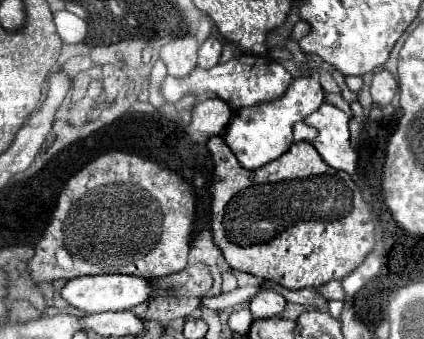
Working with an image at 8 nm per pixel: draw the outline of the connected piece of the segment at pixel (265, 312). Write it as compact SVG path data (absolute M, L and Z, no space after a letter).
M259 287L259 293L249 301L249 307L251 307L251 313L255 319L267 319L267 317L275 317L283 311L285 299L275 289Z

